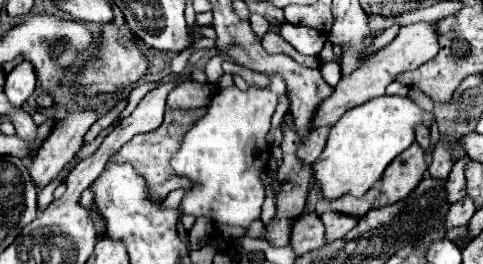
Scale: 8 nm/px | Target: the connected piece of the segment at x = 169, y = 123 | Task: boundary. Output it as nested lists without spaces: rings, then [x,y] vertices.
[[[194,108],[194,110],[166,110],[164,114],[164,122],[160,128],[148,132],[148,134],[138,134],[136,138],[132,138],[128,144],[124,144],[112,158],[110,162],[116,162],[116,164],[124,164],[124,162],[130,162],[134,166],[134,170],[144,178],[146,182],[146,188],[148,188],[148,194],[150,194],[150,200],[152,202],[160,202],[164,200],[172,190],[176,188],[186,188],[186,180],[184,178],[178,178],[176,174],[170,174],[172,168],[170,168],[170,156],[172,156],[172,150],[178,148],[186,128],[192,126],[194,120],[202,118],[204,116],[204,110],[202,108]]]

